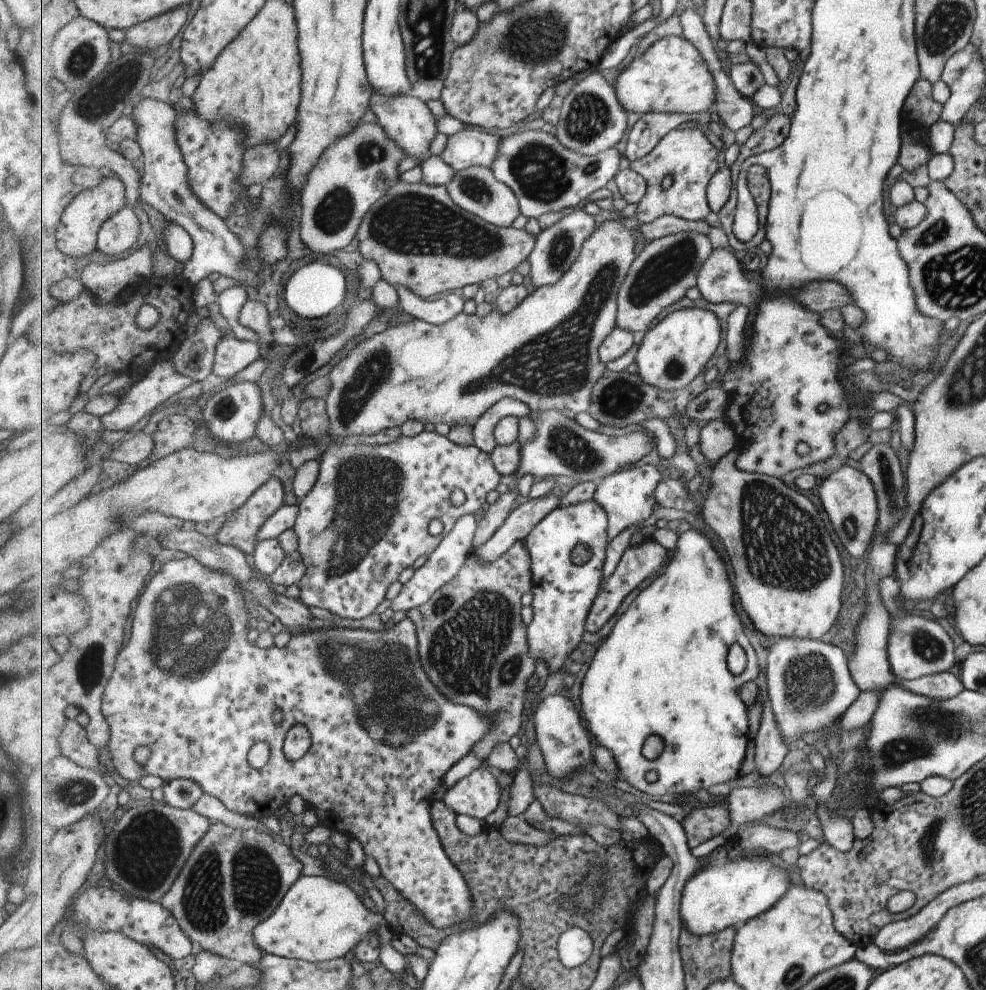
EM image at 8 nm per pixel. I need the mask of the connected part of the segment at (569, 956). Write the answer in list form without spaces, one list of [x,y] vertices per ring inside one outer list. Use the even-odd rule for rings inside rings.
[[[573,926],[559,934],[557,952],[563,966],[581,966],[594,953],[593,937],[585,929]]]

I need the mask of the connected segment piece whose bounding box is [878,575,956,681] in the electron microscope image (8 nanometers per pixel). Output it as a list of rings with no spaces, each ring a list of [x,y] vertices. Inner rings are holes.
[[[894,575],[883,577],[878,584],[880,599],[889,612],[889,634],[886,644],[886,657],[893,676],[901,680],[913,680],[927,675],[949,670],[956,662],[951,638],[936,621],[923,618],[920,615],[908,613],[907,604],[899,594],[899,581]],[[901,610],[901,612],[899,612]]]

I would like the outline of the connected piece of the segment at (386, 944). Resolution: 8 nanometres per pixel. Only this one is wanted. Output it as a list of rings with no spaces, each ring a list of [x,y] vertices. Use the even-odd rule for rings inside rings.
[[[302,876],[286,894],[279,908],[255,927],[254,935],[265,953],[312,963],[329,962],[349,954],[365,936],[375,932],[380,943],[380,962],[391,973],[403,974],[407,968],[404,954],[391,944],[394,932],[386,916],[373,912],[344,882],[327,876]]]

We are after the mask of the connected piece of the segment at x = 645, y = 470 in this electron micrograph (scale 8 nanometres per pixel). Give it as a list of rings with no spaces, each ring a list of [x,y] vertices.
[[[655,465],[633,466],[604,478],[597,487],[595,500],[607,511],[610,518],[609,538],[614,539],[629,527],[639,527],[651,521],[655,510],[656,490],[665,478]]]

